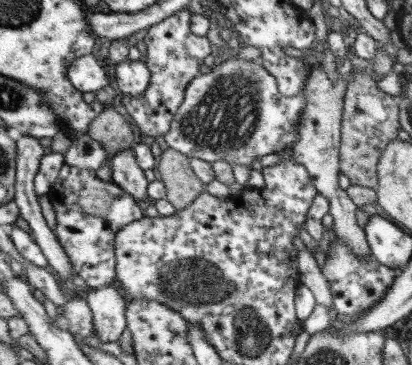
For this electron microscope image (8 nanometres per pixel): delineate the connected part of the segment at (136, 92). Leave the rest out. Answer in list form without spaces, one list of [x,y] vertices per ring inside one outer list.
[[[126,59],[122,63],[113,65],[114,88],[117,93],[126,97],[140,97],[144,89],[148,87],[150,72],[143,61],[130,61]]]

